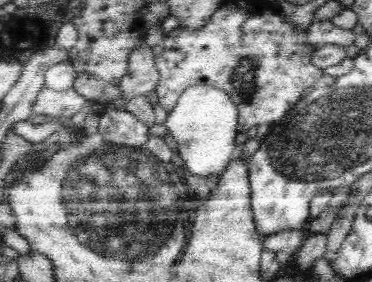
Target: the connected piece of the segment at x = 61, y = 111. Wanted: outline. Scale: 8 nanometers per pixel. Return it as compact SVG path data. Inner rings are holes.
M44 85L37 93L30 110L36 118L43 118L48 115L50 118L59 118L63 121L76 115L82 109L86 98L83 98L73 88L67 90L52 90Z

